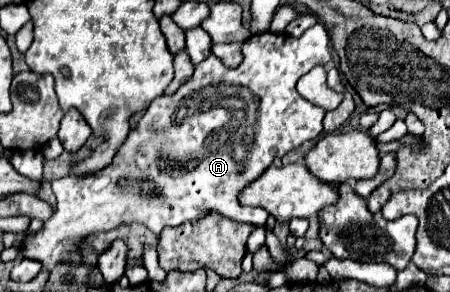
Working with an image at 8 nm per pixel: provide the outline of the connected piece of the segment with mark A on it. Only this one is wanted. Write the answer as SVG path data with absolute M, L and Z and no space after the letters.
M320 23L310 27L300 39L268 31L246 39L242 53L244 61L236 69L226 69L212 55L206 57L206 61L194 67L192 79L180 85L174 95L162 95L152 101L108 167L88 177L68 175L52 181L52 191L58 199L58 211L44 223L40 231L32 233L20 243L22 257L38 259L48 271L52 271L64 259L70 261L72 267L78 267L82 255L77 244L82 237L98 231L110 231L132 221L140 221L152 233L160 233L164 227L178 227L186 221L198 221L198 217L204 217L208 211L218 211L224 217L240 223L264 225L268 213L258 207L242 207L236 197L248 183L264 173L274 157L284 157L294 147L302 145L304 141L314 141L322 133L324 109L302 99L296 91L296 81L312 67L324 65L332 59L330 37Z

